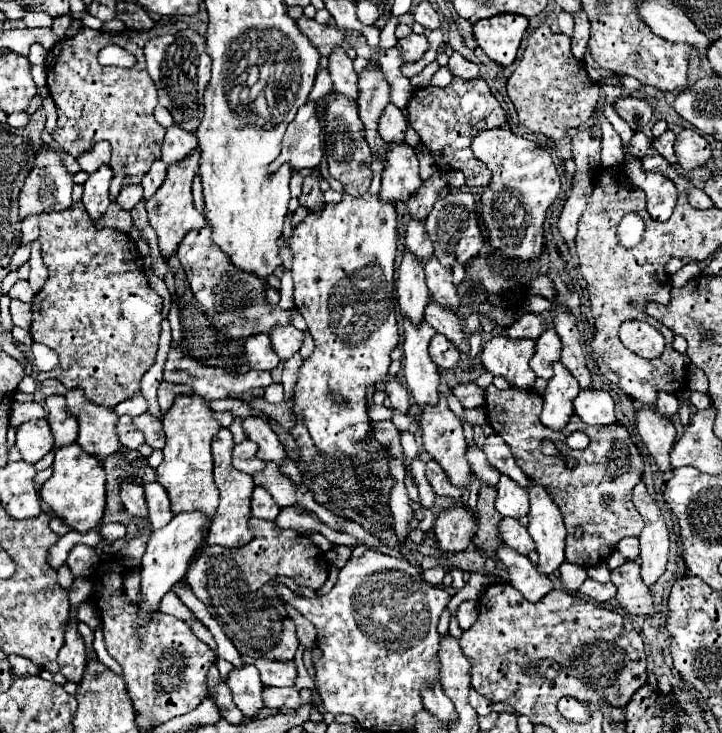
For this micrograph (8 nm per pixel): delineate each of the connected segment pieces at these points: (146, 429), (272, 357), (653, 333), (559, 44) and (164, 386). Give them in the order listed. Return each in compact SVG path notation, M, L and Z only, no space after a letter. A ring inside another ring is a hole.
M143 413L141 417L133 419L133 425L145 435L147 445L151 445L153 449L163 449L163 445L165 445L165 433L163 433L161 421L157 421L149 413Z
M257 333L245 343L245 357L249 361L249 369L267 369L279 365L279 357L275 351L271 351L271 343L267 339L267 333Z
M627 321L619 329L619 339L627 349L637 353L639 357L645 359L655 359L663 353L665 339L663 335L651 327L649 323L639 323L639 321Z
M547 25L537 27L527 41L523 59L507 79L507 95L515 105L519 123L529 131L551 137L565 137L567 129L579 127L591 119L603 99L609 93L619 97L619 87L599 85L587 73L587 65L579 61L571 51L571 39L567 35L553 33Z
M161 381L159 389L157 389L157 401L159 401L159 407L163 413L169 411L173 399L179 395L179 393L191 393L193 389L189 385L179 385L179 383L169 383L169 381Z

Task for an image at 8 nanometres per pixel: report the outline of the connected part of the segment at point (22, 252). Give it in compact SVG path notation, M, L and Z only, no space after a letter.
M23 243L23 245L15 251L15 255L13 255L13 259L11 259L11 269L19 269L19 267L29 259L29 251L31 251L31 245L29 245L29 243Z

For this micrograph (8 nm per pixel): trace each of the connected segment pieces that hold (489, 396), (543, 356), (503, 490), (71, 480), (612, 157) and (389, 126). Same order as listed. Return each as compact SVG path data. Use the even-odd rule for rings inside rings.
M489 385L485 391L485 409L489 415L489 423L495 433L499 433L505 443L511 447L517 465L525 471L525 475L537 479L539 483L549 487L553 499L561 503L561 515L567 527L567 545L565 555L569 563L591 567L609 559L615 551L615 543L623 537L639 537L643 531L643 517L635 509L631 501L631 491L637 481L641 481L643 459L633 445L627 429L621 423L591 427L585 425L579 415L571 415L569 423L561 431L553 431L539 421L541 413L541 395L535 389L507 389L499 391L495 385ZM573 431L583 431L589 437L589 447L583 451L569 449L561 445L561 453L557 457L547 457L539 451L543 439L565 441L565 437ZM567 459L575 459L575 467L567 467ZM581 525L583 537L577 539L573 529Z
M547 327L537 339L535 339L535 355L531 359L531 369L535 371L537 377L551 379L551 363L559 361L559 351L561 351L561 339L555 333L553 327Z
M501 475L499 479L499 485L497 485L497 511L501 515L507 515L507 517L521 517L521 515L527 515L527 507L529 507L529 497L527 497L527 491L515 483L509 475Z
M79 443L57 449L53 477L43 483L41 499L49 505L51 511L55 511L57 517L63 517L71 529L89 531L95 527L105 511L105 469L97 455L83 451Z
M605 117L599 119L599 127L603 131L603 137L601 137L601 165L603 165L603 169L619 167L625 161L625 151L623 151L621 137L617 135L617 131L611 127L611 123Z
M389 103L379 117L379 135L383 141L405 141L407 121L399 107Z

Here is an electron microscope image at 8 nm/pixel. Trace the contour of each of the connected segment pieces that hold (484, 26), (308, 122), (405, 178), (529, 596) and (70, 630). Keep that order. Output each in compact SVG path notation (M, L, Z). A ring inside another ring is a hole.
M493 15L475 23L473 35L485 55L505 67L515 61L527 27L529 19L523 19L523 15Z
M307 101L299 107L295 119L289 123L285 131L281 155L271 163L271 171L277 171L283 161L291 163L291 167L303 169L303 167L317 167L323 157L321 151L321 119L317 115L317 103Z
M387 143L387 157L383 167L381 181L381 199L383 201L405 201L421 185L419 161L415 149L409 143Z
M507 545L501 547L497 557L507 567L509 583L517 591L521 591L521 595L527 601L539 601L543 595L547 595L553 589L551 579L545 573L539 573L539 569L529 561L529 557L517 553L515 549L509 549Z
M77 621L67 623L67 639L65 639L65 647L59 651L57 663L59 663L59 673L67 681L81 683L81 673L83 673L87 661L85 661L83 637L77 631Z

